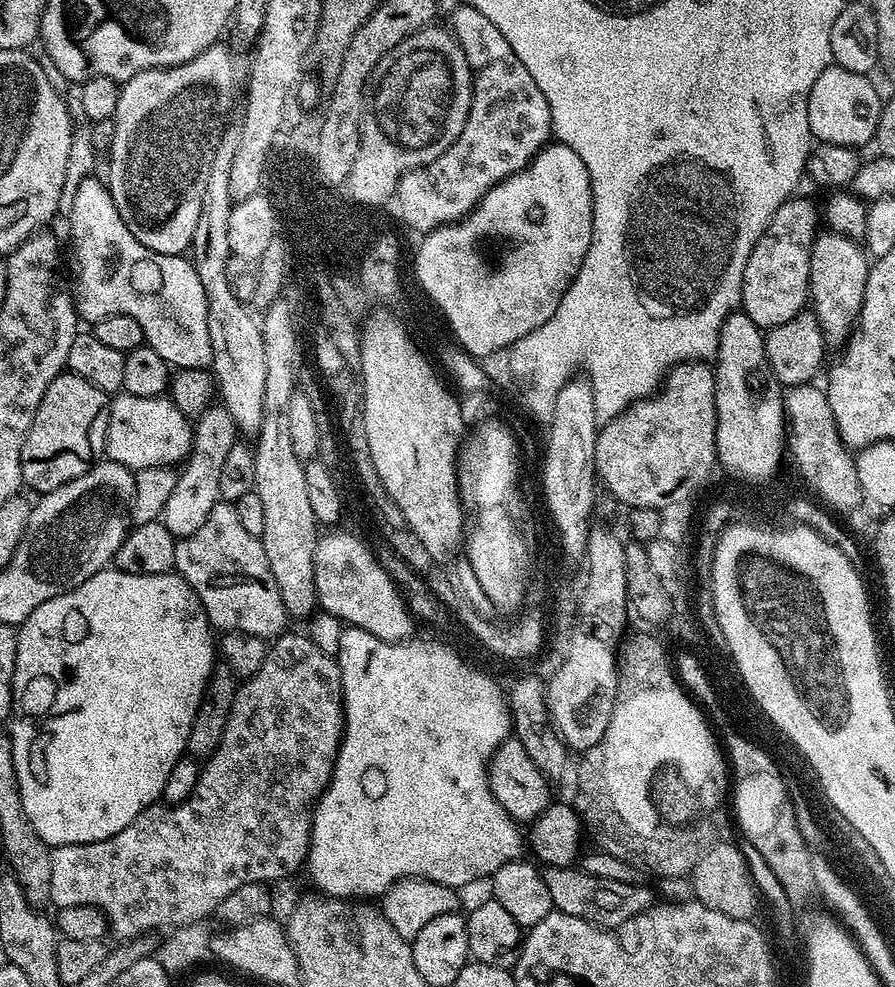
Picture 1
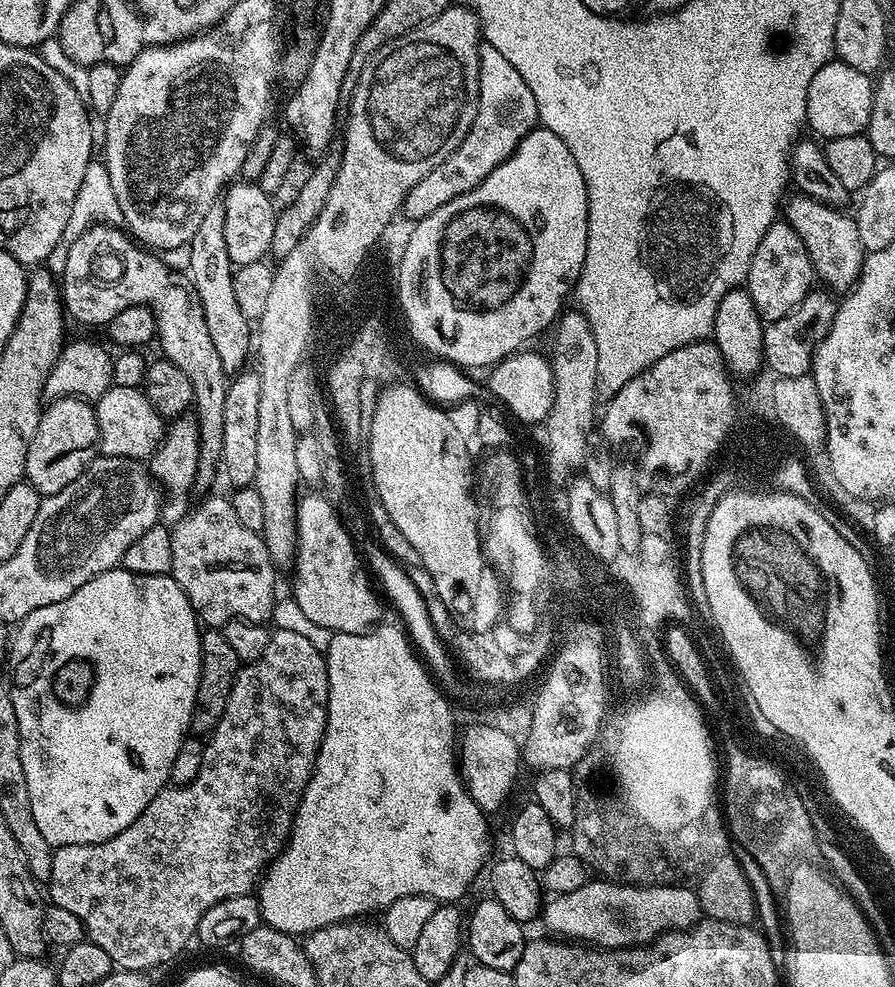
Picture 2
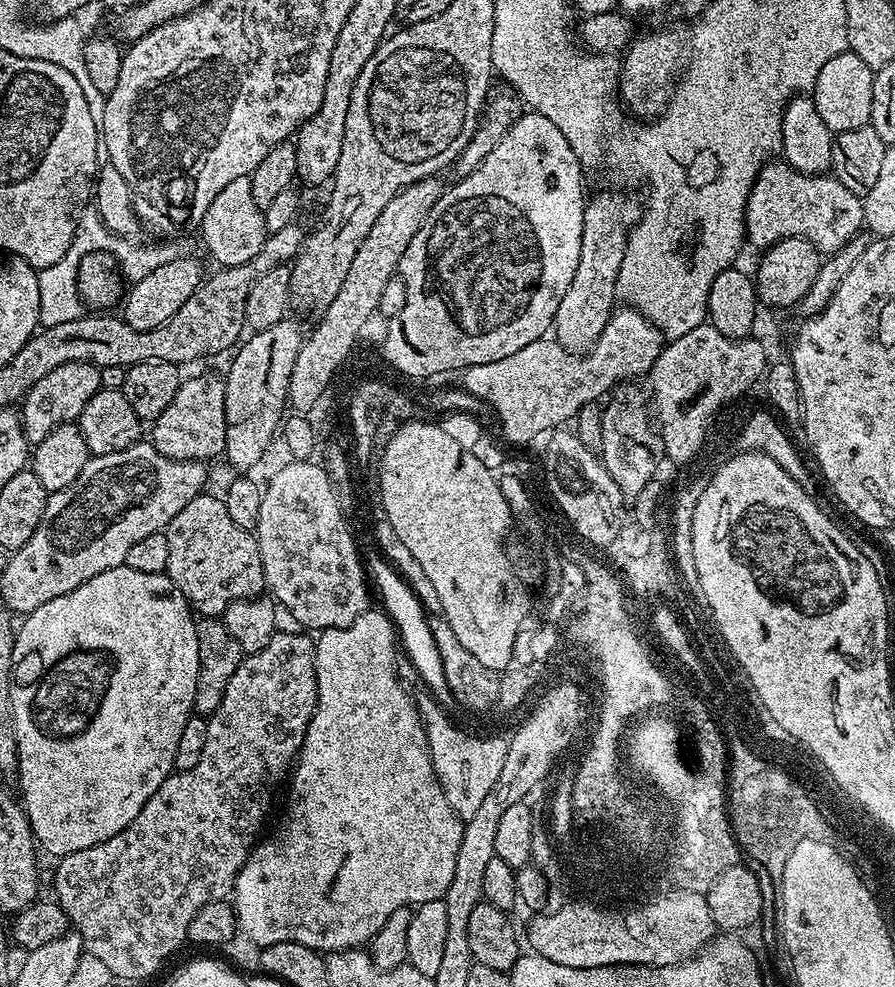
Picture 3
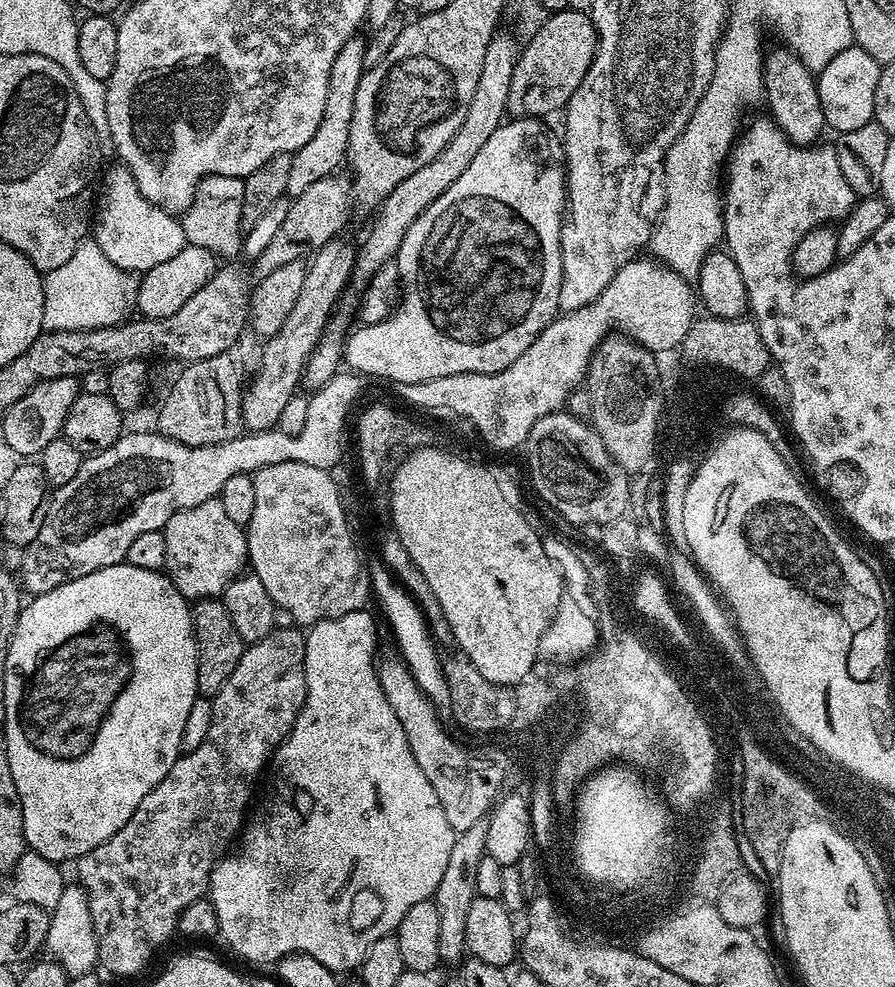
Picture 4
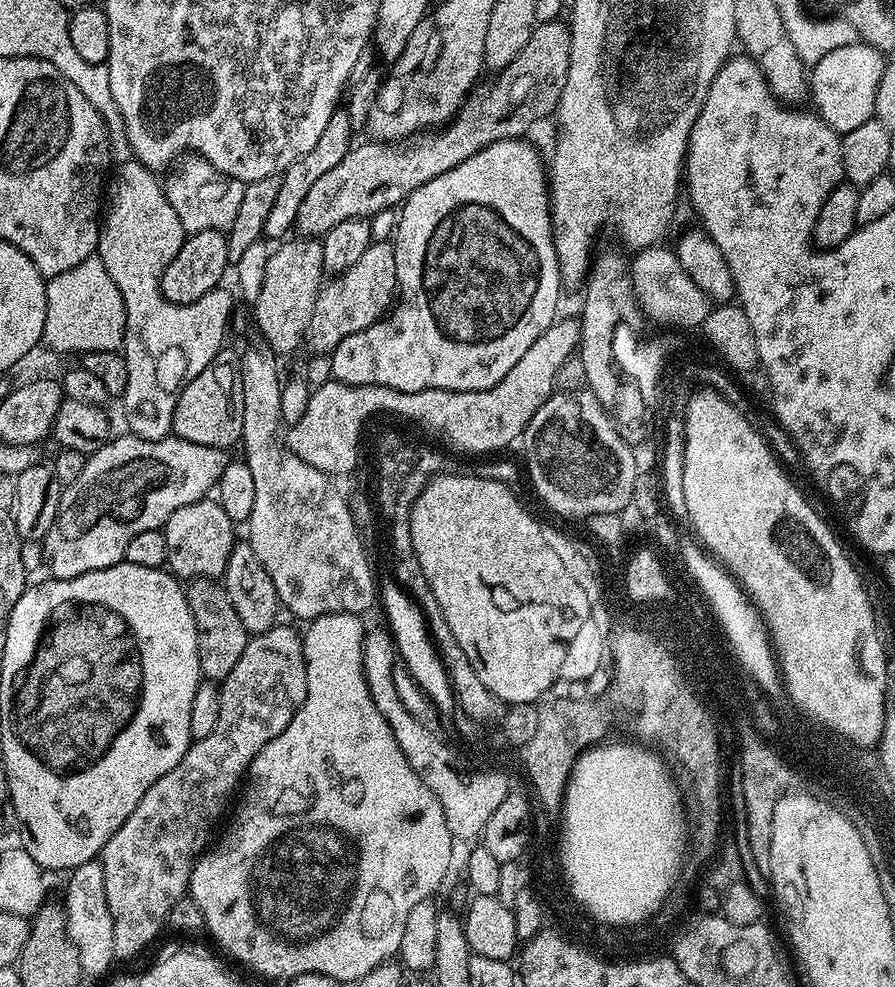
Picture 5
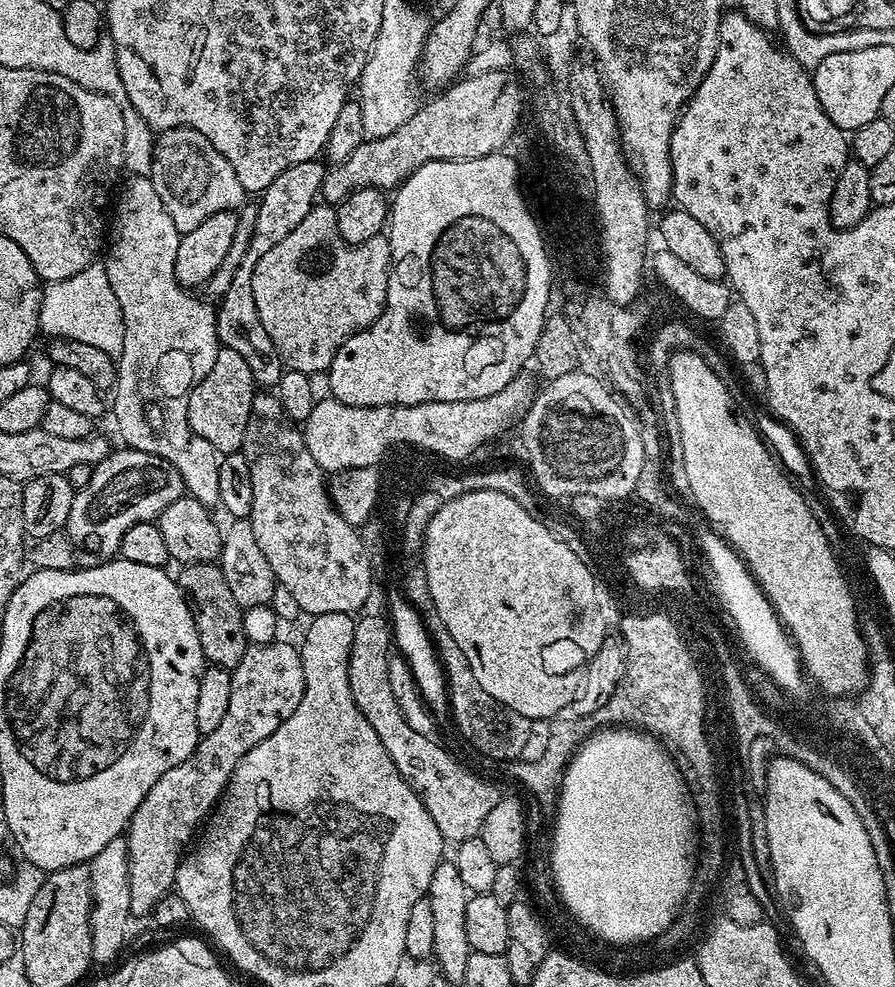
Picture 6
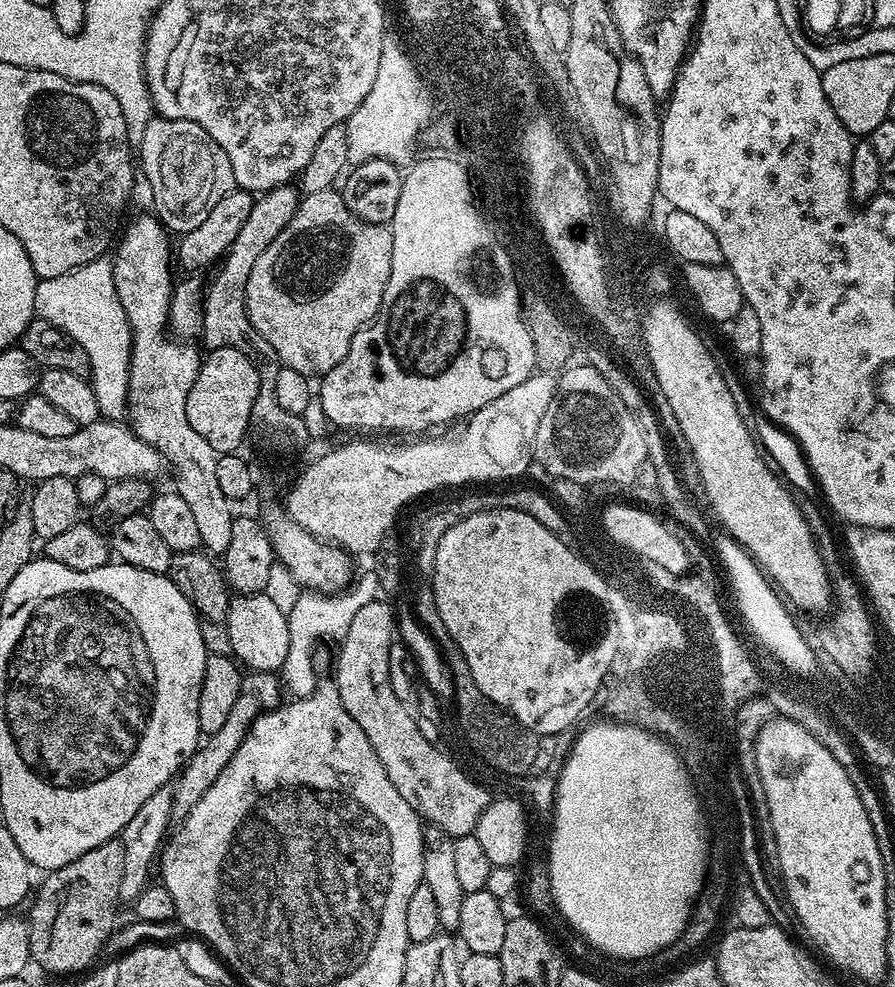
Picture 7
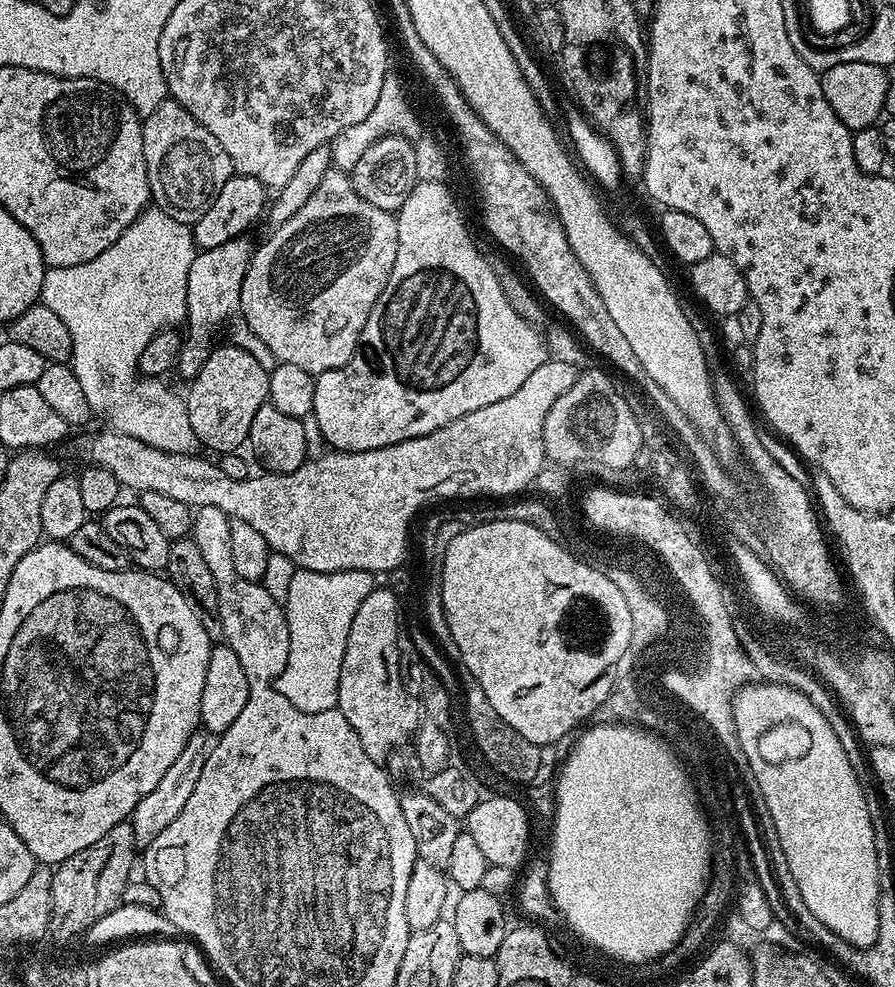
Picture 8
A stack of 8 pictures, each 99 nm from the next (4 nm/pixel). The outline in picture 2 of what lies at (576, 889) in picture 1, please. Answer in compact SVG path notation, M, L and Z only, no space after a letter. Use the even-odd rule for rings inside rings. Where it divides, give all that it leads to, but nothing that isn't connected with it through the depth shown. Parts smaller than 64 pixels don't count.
M592 878L586 886L555 897L556 932L560 938L571 938L593 948L635 948L641 944L651 944L664 932L691 928L701 919L700 898L691 887L675 884L622 884L614 880Z

